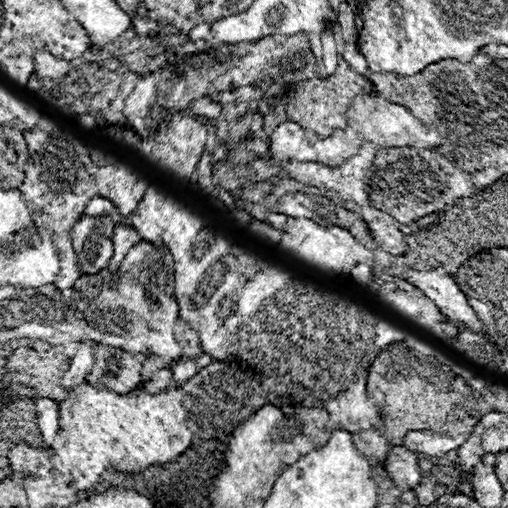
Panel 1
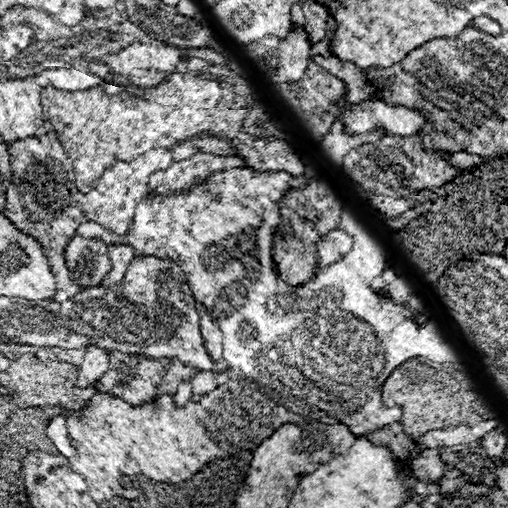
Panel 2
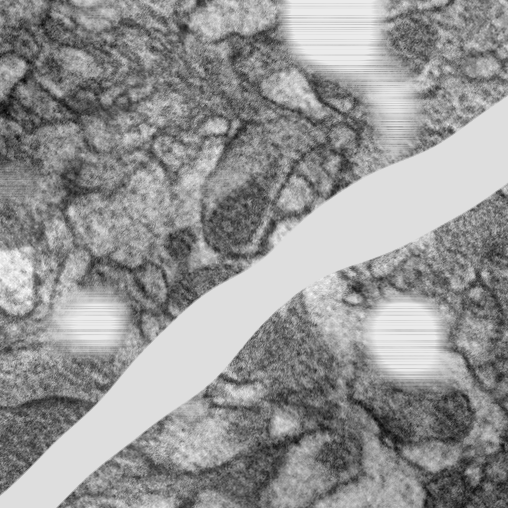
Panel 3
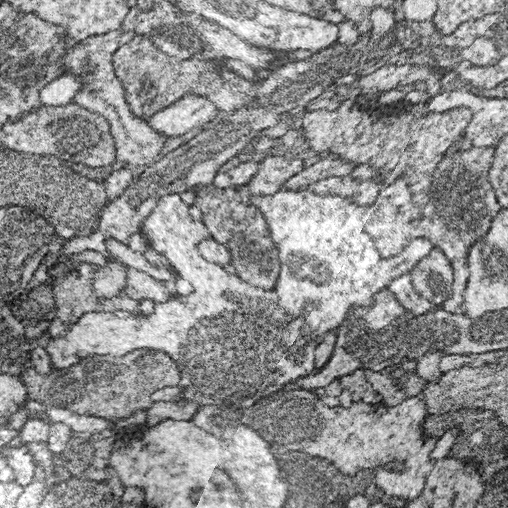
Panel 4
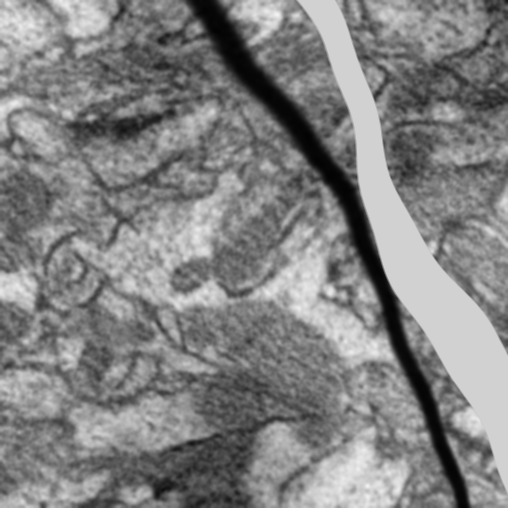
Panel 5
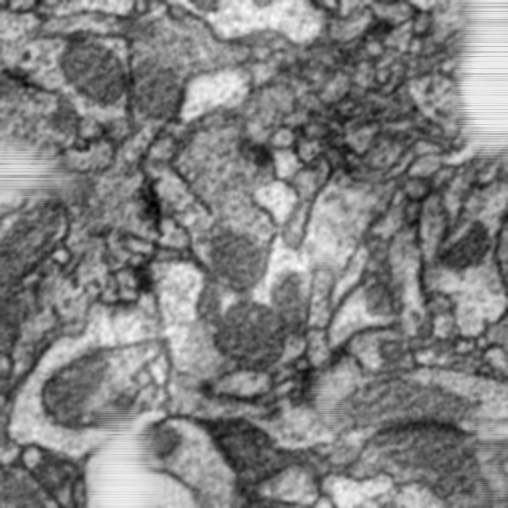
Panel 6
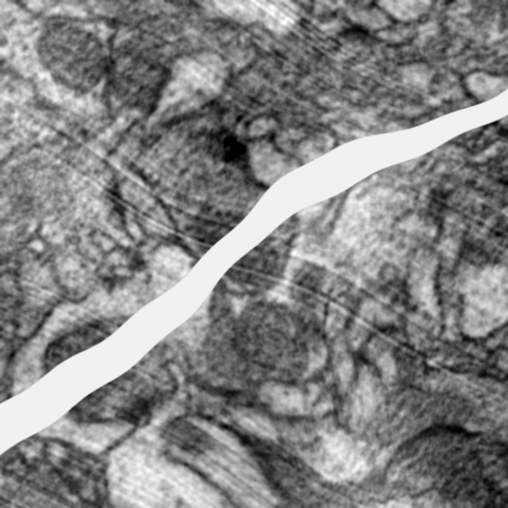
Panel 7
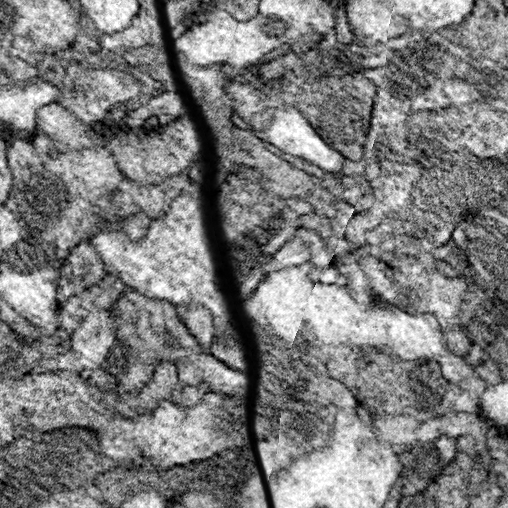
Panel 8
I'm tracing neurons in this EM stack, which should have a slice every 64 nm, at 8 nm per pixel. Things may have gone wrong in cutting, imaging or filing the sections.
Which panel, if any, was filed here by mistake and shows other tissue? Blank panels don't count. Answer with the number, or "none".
none

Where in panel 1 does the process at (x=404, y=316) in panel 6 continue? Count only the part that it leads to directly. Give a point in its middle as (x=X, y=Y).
(x=82, y=366)

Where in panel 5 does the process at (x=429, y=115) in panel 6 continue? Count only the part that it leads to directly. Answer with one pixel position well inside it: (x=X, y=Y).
(x=65, y=101)

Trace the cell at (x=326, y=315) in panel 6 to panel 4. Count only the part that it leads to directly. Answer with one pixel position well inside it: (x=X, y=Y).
(x=323, y=352)

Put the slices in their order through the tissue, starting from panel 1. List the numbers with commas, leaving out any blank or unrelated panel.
1, 2, 4, 5, 8, 3, 7, 6

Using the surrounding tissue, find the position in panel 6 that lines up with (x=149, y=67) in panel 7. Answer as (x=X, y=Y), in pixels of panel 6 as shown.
(x=167, y=87)

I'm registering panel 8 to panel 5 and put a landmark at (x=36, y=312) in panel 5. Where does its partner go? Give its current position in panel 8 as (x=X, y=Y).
(x=51, y=318)

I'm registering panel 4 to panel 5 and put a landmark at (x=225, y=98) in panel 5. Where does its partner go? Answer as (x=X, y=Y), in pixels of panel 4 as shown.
(x=305, y=106)

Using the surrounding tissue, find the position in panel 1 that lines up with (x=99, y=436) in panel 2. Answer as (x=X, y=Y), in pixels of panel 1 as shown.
(x=88, y=425)

